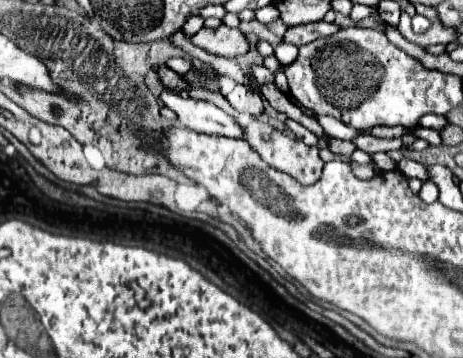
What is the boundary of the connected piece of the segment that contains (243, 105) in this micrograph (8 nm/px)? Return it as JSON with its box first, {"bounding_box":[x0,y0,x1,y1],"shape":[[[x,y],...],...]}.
{"bounding_box":[226,84,264,116],"shape":[[[242,84],[234,86],[234,90],[226,96],[226,100],[228,100],[230,106],[232,106],[234,110],[238,110],[240,114],[260,116],[262,110],[264,110],[264,106],[262,106],[262,96],[260,96],[256,90],[252,90],[252,88],[248,88],[248,86],[242,86]]]}

